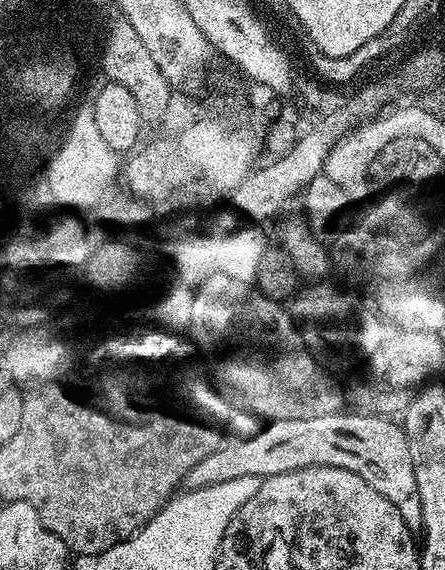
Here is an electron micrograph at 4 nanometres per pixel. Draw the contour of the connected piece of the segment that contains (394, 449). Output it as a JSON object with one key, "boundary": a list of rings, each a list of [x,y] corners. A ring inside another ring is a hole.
{"boundary":[[[344,410],[324,414],[322,418],[285,418],[264,423],[262,430],[253,434],[253,438],[224,443],[217,450],[213,450],[209,458],[197,462],[197,466],[189,470],[185,484],[188,489],[204,488],[217,486],[217,482],[229,482],[232,478],[262,478],[273,474],[289,474],[293,470],[305,470],[309,466],[337,466],[341,470],[357,474],[357,478],[365,478],[365,482],[369,482],[369,486],[373,486],[377,494],[389,498],[389,502],[397,506],[397,514],[405,518],[405,526],[413,530],[422,529],[421,494],[417,494],[417,478],[413,478],[413,457],[409,454],[407,436],[394,419],[370,412]]]}

